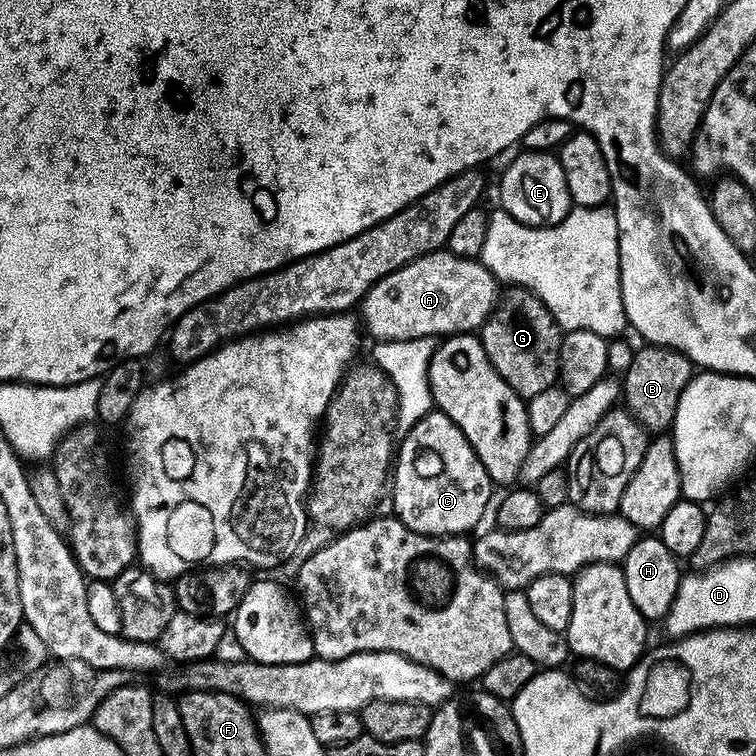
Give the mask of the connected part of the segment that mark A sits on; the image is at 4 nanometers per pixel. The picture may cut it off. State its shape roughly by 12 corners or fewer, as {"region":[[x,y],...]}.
{"region":[[441,250],[386,274],[358,312],[377,341],[483,328],[502,288]]}

